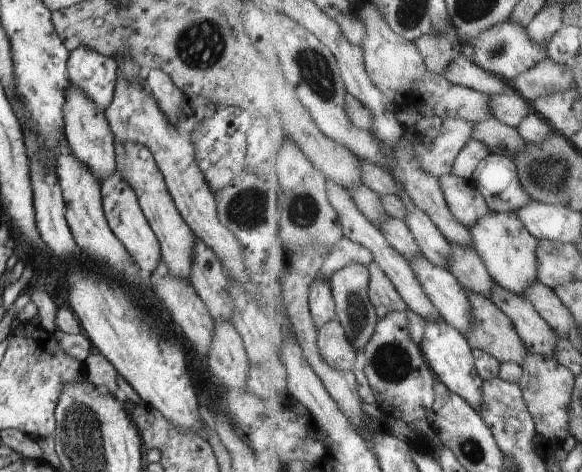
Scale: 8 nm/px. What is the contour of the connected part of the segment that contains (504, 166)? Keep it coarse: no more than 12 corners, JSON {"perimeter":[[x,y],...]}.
{"perimeter":[[493,153],[474,181],[497,212],[533,203],[514,157]]}

